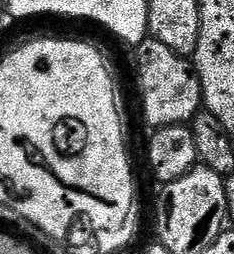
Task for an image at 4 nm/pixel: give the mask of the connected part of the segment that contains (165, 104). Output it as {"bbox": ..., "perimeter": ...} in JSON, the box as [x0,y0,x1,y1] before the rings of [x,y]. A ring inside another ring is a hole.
{"bbox":[135,39,203,129],"perimeter":[[[152,39],[142,41],[135,53],[138,53],[137,77],[141,80],[141,109],[149,127],[162,129],[192,122],[193,116],[203,109],[196,68],[186,58],[175,55],[171,47]]]}

